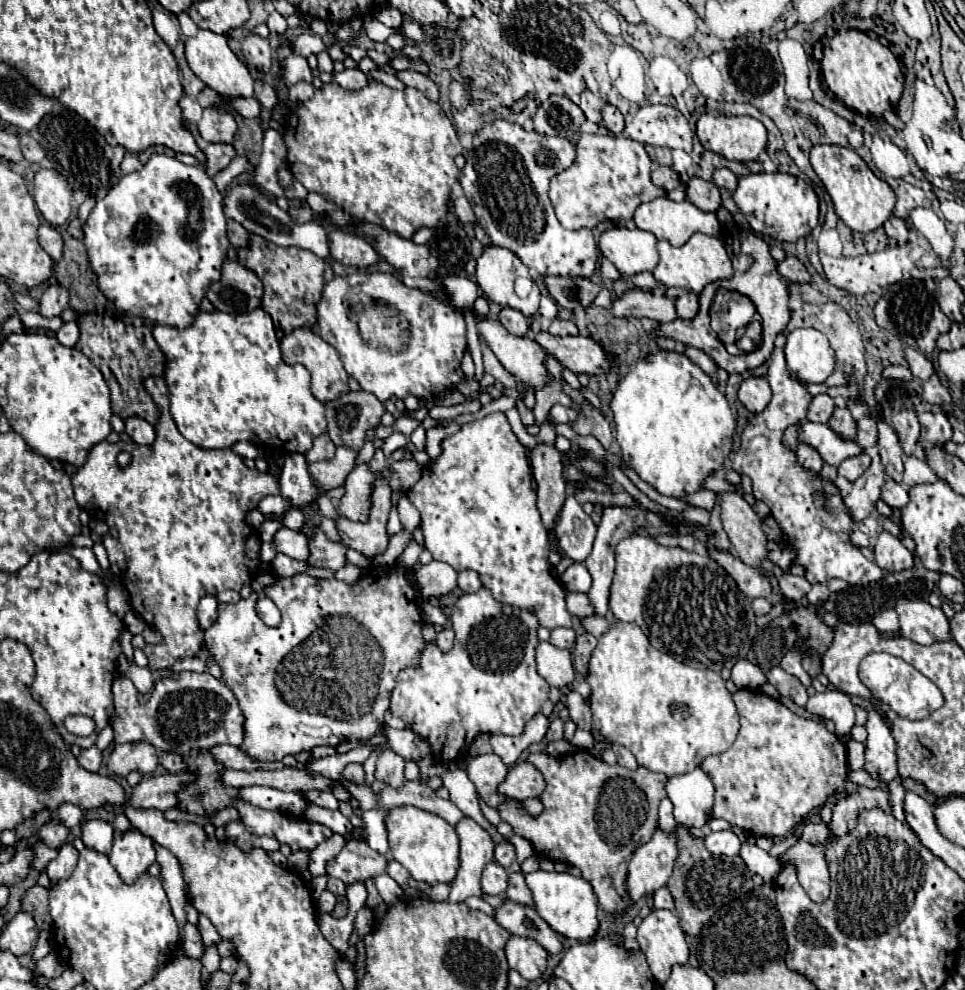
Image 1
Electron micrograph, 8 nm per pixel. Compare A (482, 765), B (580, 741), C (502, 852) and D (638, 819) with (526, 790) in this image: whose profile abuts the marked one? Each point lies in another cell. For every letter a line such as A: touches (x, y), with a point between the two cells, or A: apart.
A: touches (501, 783)
B: apart
C: apart
D: touches (540, 773)

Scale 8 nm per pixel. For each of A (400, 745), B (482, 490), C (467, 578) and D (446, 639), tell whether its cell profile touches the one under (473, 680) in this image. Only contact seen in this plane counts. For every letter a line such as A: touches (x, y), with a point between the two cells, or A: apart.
A: touches (421, 737)
B: touches (512, 605)
C: touches (473, 591)
D: touches (453, 641)

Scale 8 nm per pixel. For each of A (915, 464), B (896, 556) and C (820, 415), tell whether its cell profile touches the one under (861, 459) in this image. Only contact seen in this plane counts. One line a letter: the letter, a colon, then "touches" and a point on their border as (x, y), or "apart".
A: apart
B: apart
C: apart

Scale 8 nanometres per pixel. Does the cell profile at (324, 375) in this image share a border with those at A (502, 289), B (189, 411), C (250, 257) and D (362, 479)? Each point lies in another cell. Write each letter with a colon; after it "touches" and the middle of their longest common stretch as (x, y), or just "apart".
A: apart
B: touches (305, 368)
C: touches (299, 327)
D: apart

